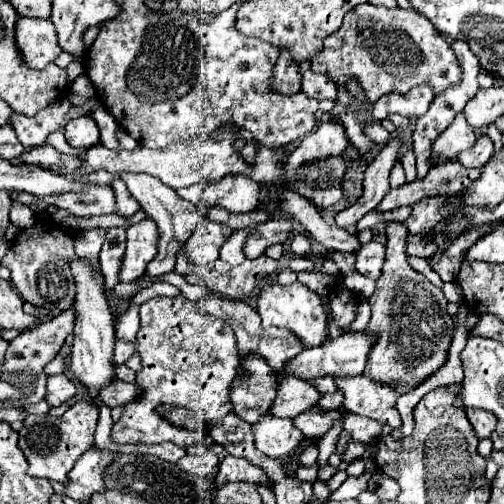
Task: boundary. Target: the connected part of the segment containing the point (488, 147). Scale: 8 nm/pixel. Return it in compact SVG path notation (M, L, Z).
M482 136L470 150L458 154L458 162L464 168L482 168L490 160L490 156L492 156L492 140L488 136Z

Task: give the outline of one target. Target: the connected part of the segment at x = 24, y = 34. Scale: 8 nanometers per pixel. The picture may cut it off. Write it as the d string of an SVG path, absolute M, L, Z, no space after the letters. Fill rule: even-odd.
M20 18L16 38L26 64L32 68L44 68L62 52L50 18Z

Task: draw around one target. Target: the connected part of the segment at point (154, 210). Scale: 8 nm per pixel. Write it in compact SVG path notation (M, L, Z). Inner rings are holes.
M122 172L120 178L128 186L130 194L146 210L146 214L158 222L158 230L162 234L160 248L158 248L160 254L146 268L146 276L152 278L152 276L162 276L162 274L172 272L174 270L174 264L176 264L174 262L174 250L178 250L178 242L186 240L196 230L196 226L198 226L198 210L196 210L196 204L180 198L172 188L164 186L158 178L154 178L150 174L130 174L130 172Z

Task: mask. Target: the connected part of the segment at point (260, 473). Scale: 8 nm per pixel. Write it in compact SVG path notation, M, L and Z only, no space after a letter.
M226 456L220 462L220 470L216 476L216 486L224 486L228 482L268 482L268 476L262 468L250 464L246 458L236 458L236 456Z

